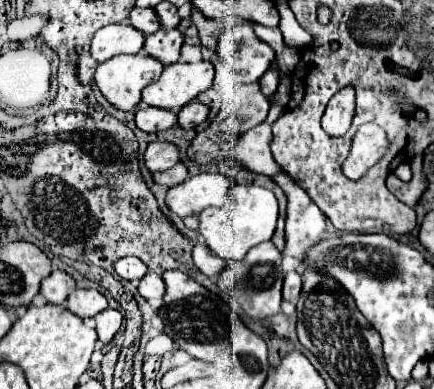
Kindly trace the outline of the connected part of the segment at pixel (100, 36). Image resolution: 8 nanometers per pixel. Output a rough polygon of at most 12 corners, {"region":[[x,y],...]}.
{"region":[[129,24],[95,32],[91,56],[101,64],[139,54],[145,36]]}

